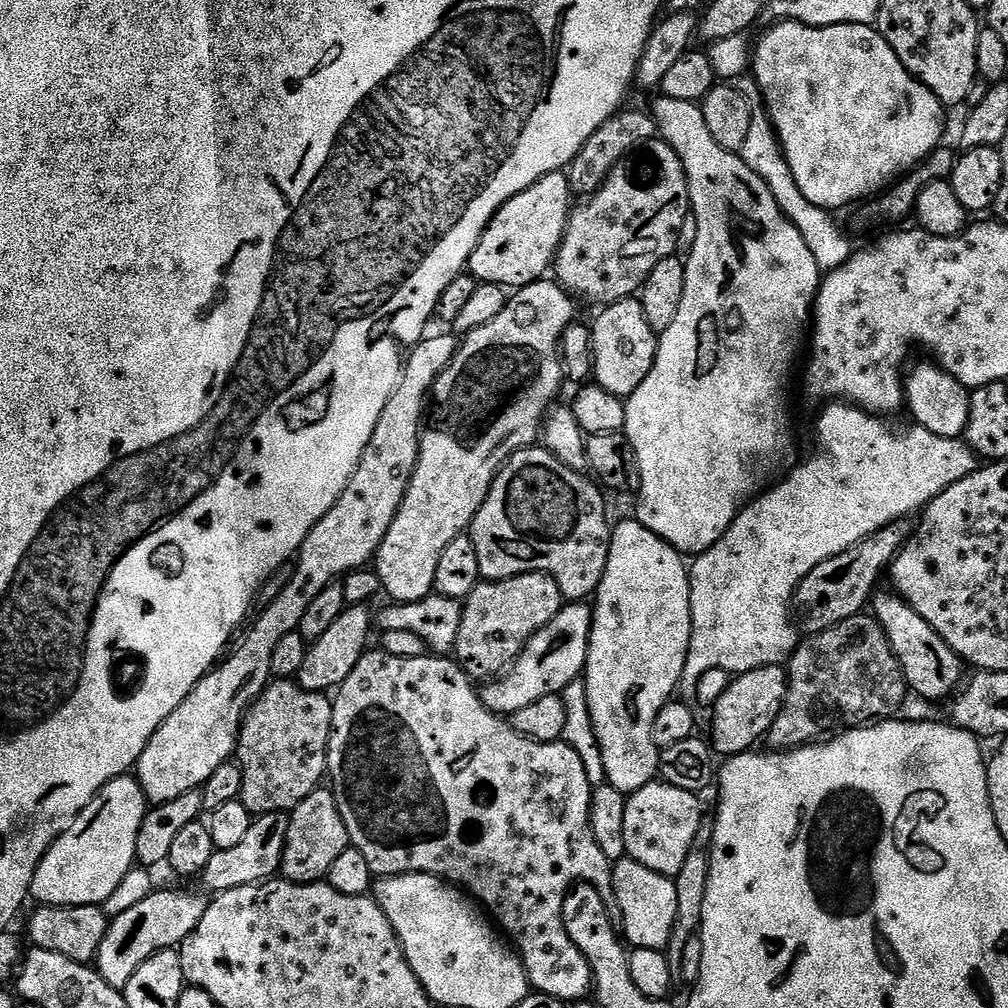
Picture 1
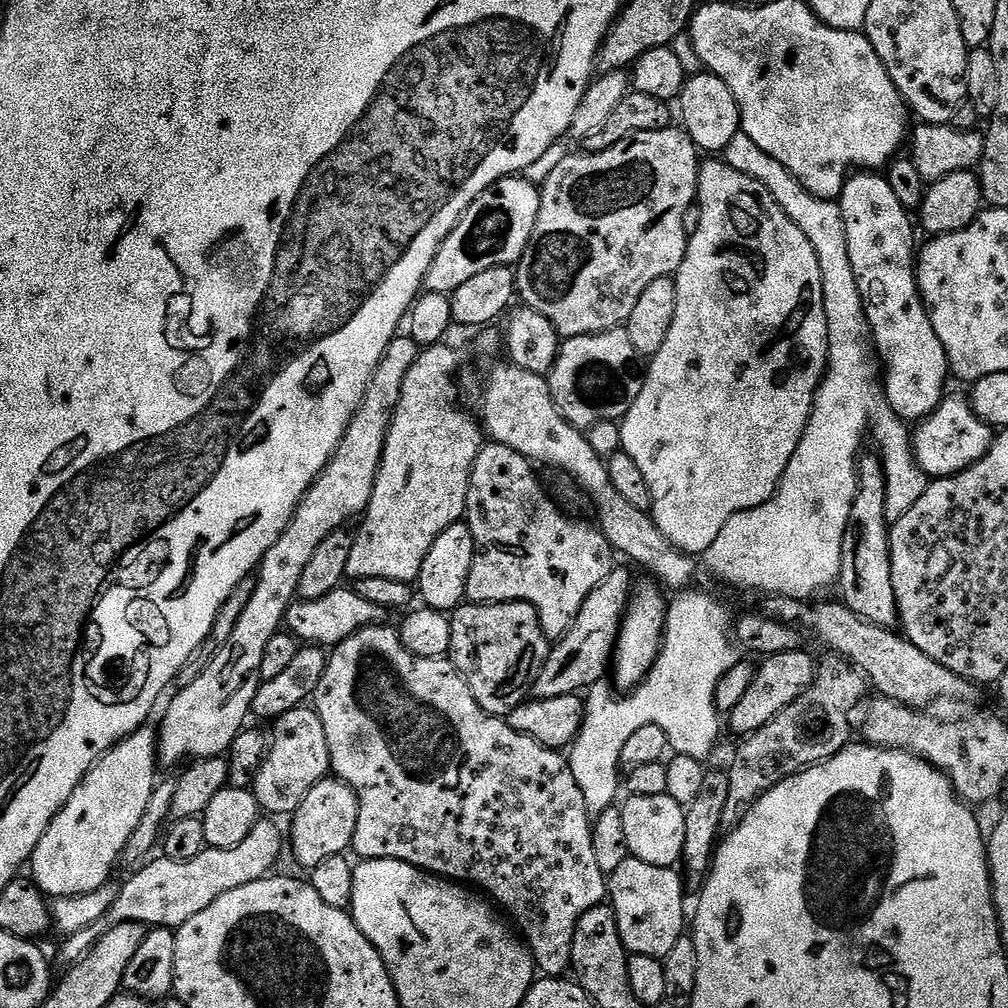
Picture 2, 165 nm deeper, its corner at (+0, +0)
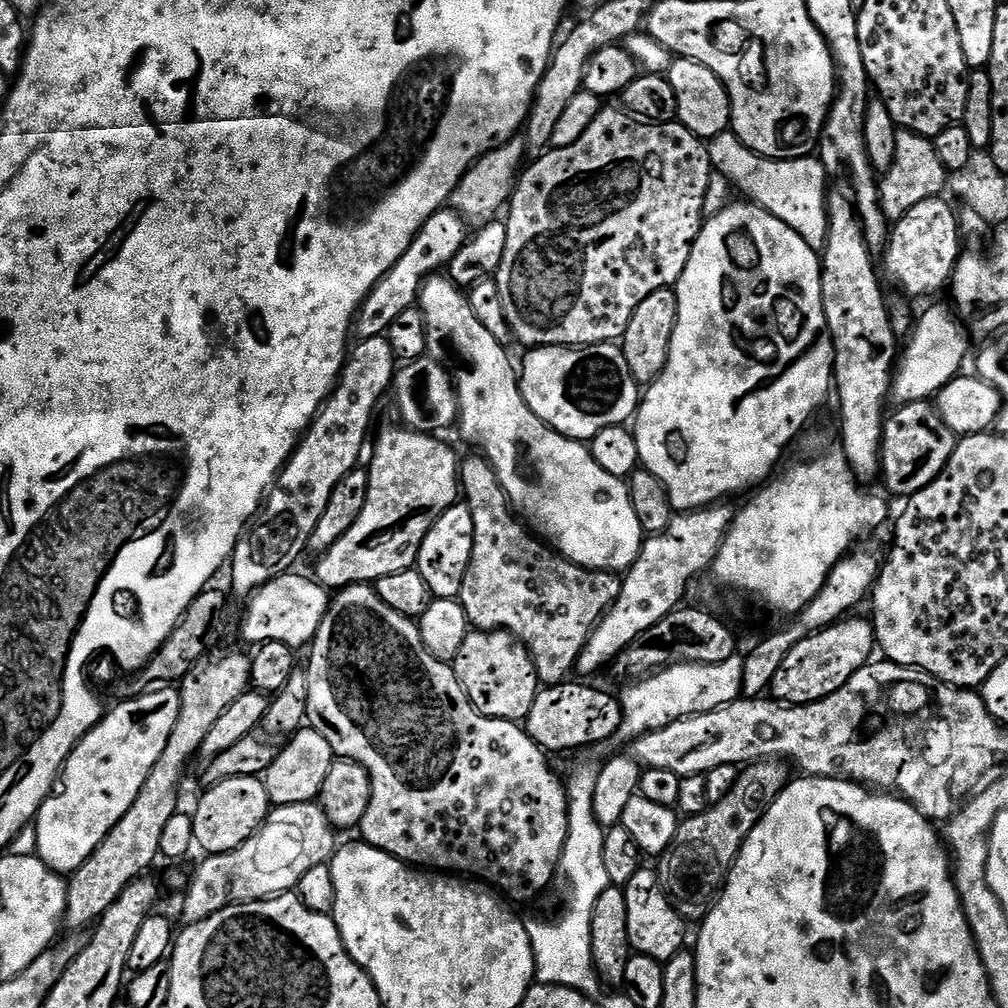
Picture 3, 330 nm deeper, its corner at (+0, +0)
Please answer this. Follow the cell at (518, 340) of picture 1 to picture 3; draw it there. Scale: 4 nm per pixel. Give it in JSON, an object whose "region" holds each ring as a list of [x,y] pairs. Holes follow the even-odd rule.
{"region":[[[397,426],[388,428],[376,440],[376,449],[372,452],[372,464],[368,469],[368,493],[366,506],[358,514],[358,522],[330,546],[323,556],[315,561],[314,578],[329,590],[348,588],[351,584],[367,584],[386,574],[398,574],[413,567],[418,558],[418,550],[426,534],[438,522],[438,518],[458,500],[458,456],[451,452],[435,435],[414,432],[411,428]]]}

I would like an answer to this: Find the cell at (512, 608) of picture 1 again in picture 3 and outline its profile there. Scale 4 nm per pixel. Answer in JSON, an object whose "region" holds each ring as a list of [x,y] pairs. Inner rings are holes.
{"region":[[[469,630],[466,634],[466,640],[462,642],[462,647],[458,649],[458,654],[450,663],[458,682],[462,686],[462,690],[480,713],[492,720],[527,721],[530,706],[534,706],[534,698],[541,687],[541,682],[527,646],[517,636],[511,636],[503,630],[495,632]]]}

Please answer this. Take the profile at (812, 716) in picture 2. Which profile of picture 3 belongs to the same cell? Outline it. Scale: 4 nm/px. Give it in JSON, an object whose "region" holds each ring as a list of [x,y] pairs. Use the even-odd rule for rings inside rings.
{"region":[[[779,758],[757,760],[747,765],[737,775],[730,794],[726,794],[722,802],[711,805],[702,814],[687,817],[677,827],[674,842],[670,842],[670,846],[658,857],[658,875],[666,898],[685,921],[700,922],[707,916],[750,830],[754,830],[764,811],[789,784],[788,768],[789,765]]]}

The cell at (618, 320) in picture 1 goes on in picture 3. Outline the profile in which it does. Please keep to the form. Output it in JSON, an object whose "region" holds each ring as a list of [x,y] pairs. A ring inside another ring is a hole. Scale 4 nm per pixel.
{"region":[[[619,343],[589,344],[582,348],[534,348],[527,354],[524,368],[522,364],[518,372],[520,392],[526,406],[530,406],[530,410],[534,410],[534,414],[558,434],[571,440],[590,442],[602,430],[627,425],[635,417],[642,399],[642,388],[636,383],[634,374],[630,374],[624,349]]]}

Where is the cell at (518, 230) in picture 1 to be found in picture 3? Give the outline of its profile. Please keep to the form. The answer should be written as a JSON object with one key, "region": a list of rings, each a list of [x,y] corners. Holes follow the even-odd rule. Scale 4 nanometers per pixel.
{"region":[[[441,210],[433,214],[425,224],[420,227],[420,232],[410,242],[410,246],[406,250],[406,254],[402,254],[402,258],[398,258],[398,262],[394,262],[394,266],[389,272],[383,276],[372,287],[372,293],[364,300],[359,312],[356,313],[354,321],[354,332],[360,340],[369,340],[375,336],[385,335],[390,326],[390,322],[394,322],[394,318],[398,318],[398,314],[402,314],[402,310],[413,307],[417,303],[420,295],[420,287],[424,284],[429,276],[439,273],[454,258],[454,254],[458,254],[458,250],[465,242],[466,231],[464,232],[465,221],[461,219],[455,211]]]}

